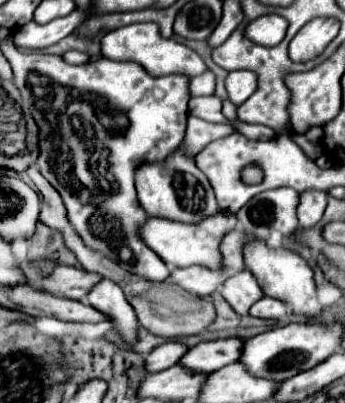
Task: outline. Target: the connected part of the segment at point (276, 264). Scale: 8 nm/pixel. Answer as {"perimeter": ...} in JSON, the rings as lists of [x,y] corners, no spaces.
{"perimeter":[[[251,237],[247,241],[247,245],[243,245],[243,259],[245,259],[245,267],[257,277],[261,289],[265,295],[275,297],[287,305],[291,305],[293,313],[305,315],[305,317],[317,317],[321,313],[321,303],[317,299],[317,291],[315,291],[315,281],[313,281],[313,269],[309,267],[309,263],[295,251],[285,249],[285,247],[267,247],[265,241]]]}

